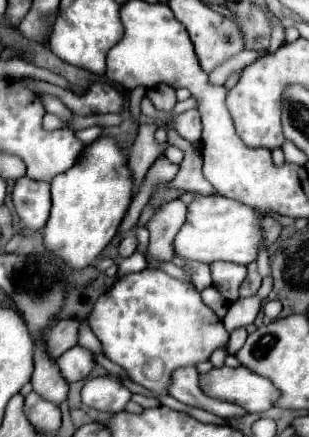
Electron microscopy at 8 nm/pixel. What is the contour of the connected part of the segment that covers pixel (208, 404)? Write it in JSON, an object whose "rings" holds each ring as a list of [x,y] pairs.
{"rings":[[[180,368],[174,372],[170,384],[170,396],[188,406],[196,406],[224,418],[240,418],[248,414],[244,408],[238,408],[238,404],[226,404],[224,400],[214,400],[206,396],[206,392],[202,392],[202,388],[198,386],[196,368]]]}

